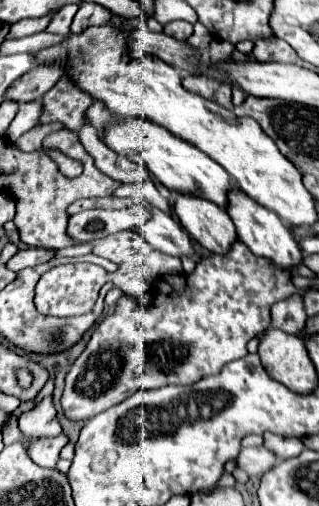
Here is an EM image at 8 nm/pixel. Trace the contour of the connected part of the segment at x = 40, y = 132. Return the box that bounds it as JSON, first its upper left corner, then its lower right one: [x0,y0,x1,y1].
[17,122,65,152]

